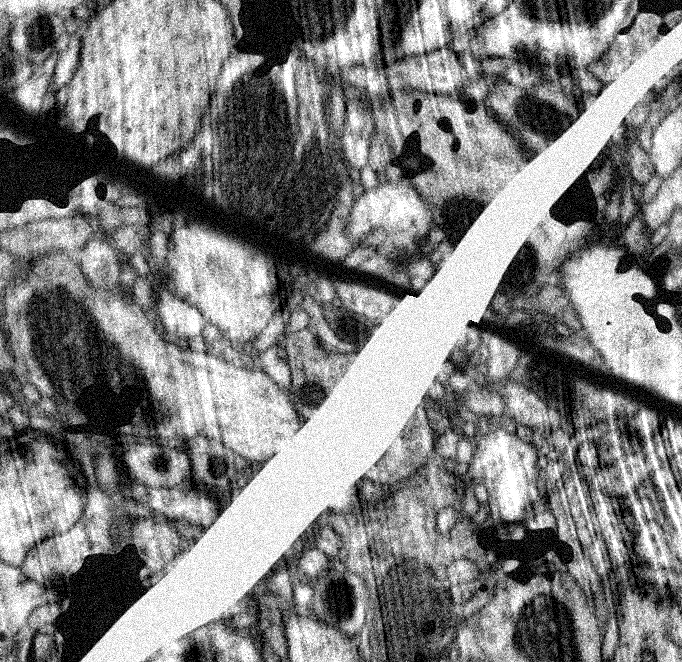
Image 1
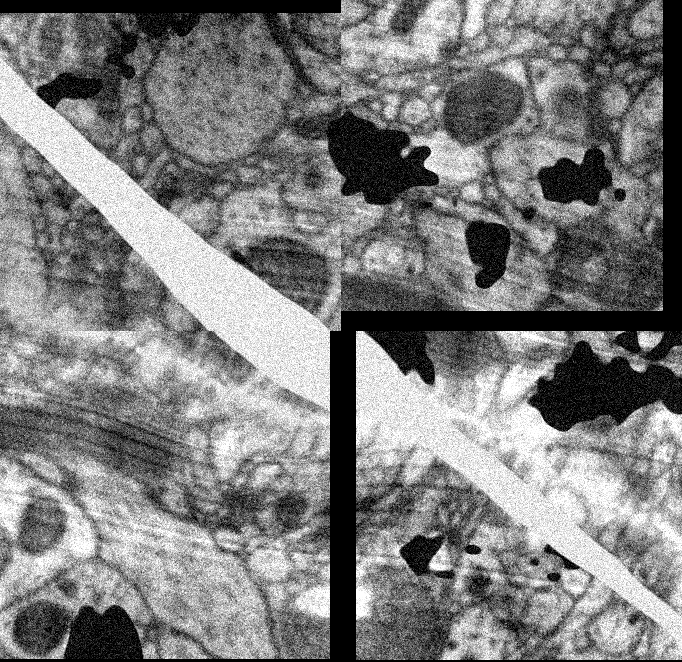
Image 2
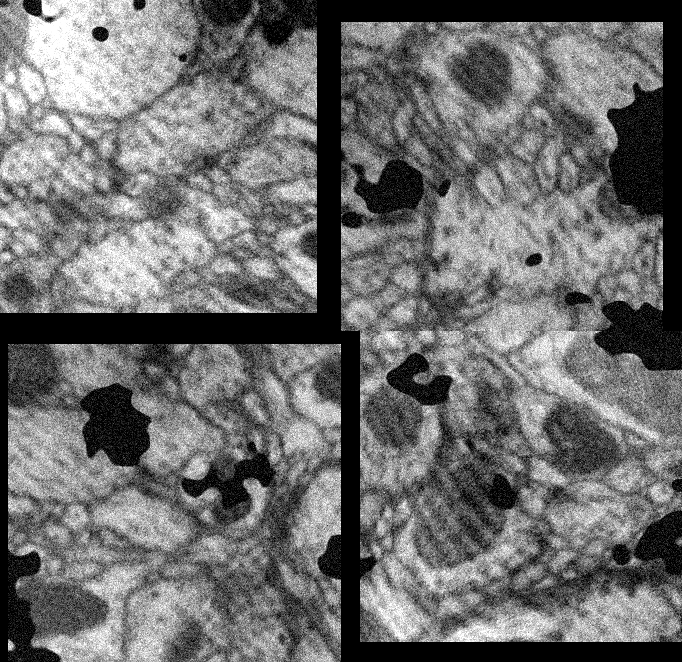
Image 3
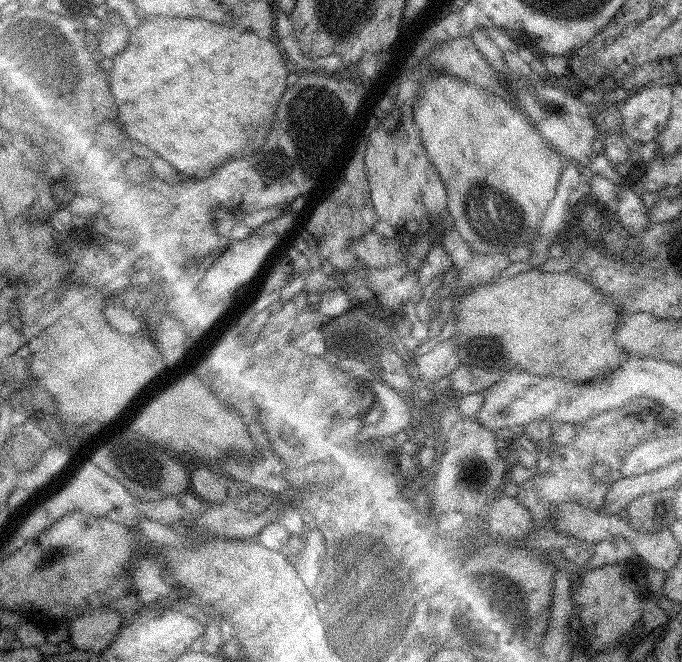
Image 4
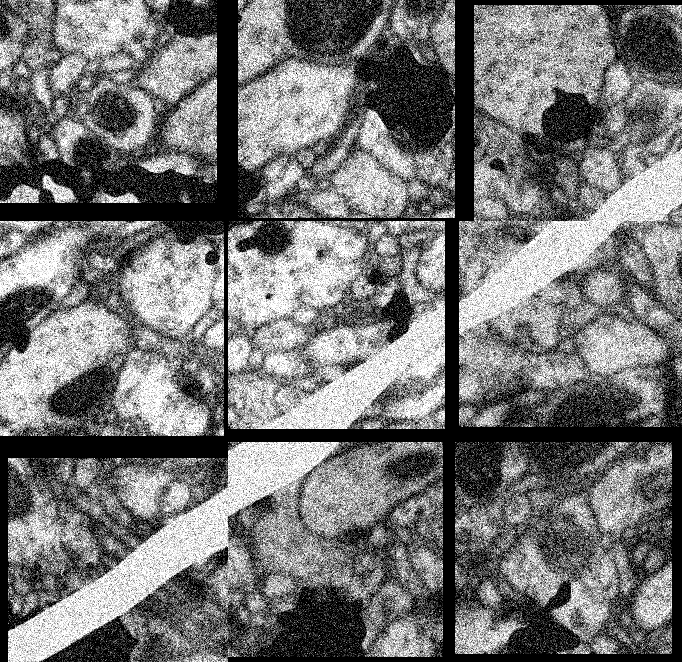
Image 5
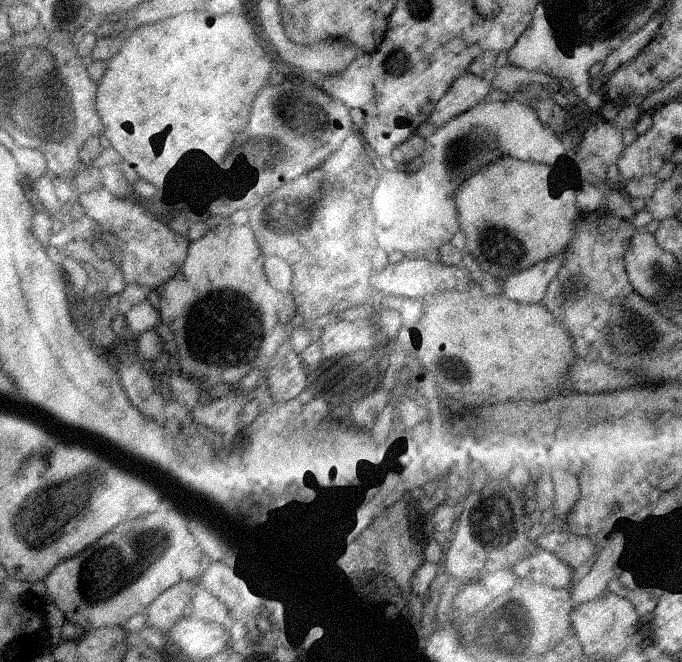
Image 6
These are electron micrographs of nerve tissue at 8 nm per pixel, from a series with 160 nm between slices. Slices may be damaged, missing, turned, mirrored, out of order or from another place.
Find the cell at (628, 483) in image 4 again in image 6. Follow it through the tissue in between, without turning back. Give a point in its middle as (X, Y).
(594, 583)

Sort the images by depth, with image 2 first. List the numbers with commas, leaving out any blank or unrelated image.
2, 6, 4, 1, 5, 3

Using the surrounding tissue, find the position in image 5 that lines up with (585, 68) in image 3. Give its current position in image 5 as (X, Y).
(66, 350)

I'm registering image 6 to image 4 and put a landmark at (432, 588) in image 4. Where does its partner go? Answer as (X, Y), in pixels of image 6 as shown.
(440, 615)

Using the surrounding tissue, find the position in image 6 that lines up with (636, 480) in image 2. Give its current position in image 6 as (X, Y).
(634, 512)

